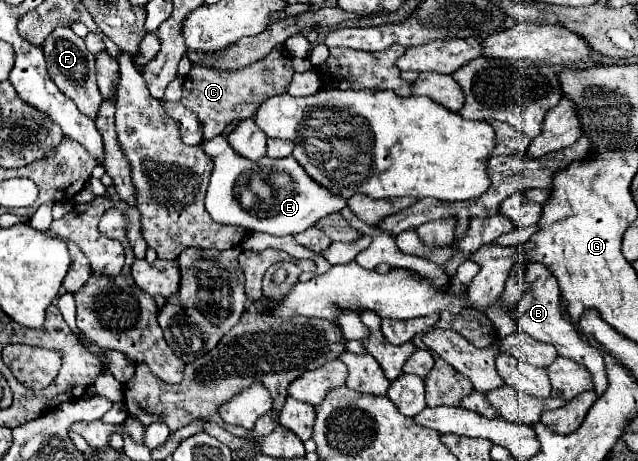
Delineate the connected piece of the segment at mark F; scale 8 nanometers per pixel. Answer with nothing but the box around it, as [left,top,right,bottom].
[42,26,102,118]

